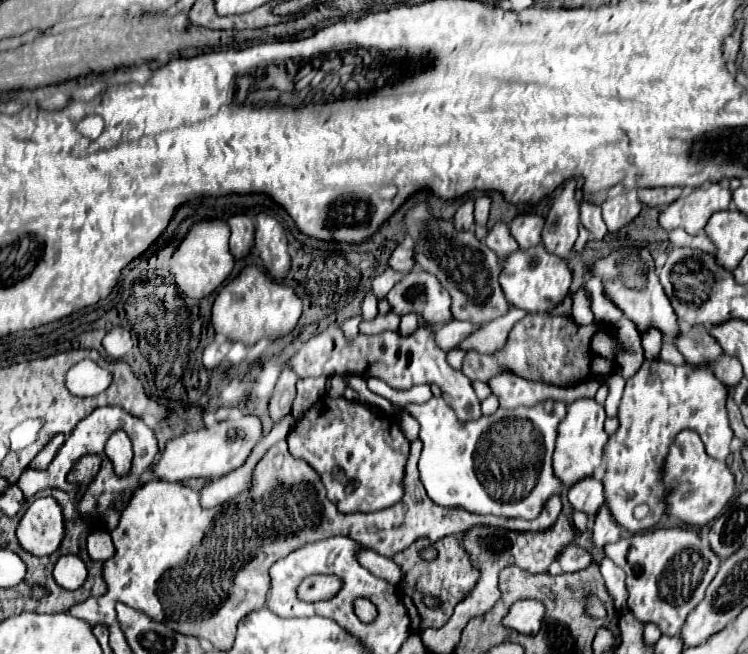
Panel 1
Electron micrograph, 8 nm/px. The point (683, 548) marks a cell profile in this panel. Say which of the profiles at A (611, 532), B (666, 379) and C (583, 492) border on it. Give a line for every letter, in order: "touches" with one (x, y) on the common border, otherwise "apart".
A: touches (612, 542)
B: touches (640, 531)
C: apart

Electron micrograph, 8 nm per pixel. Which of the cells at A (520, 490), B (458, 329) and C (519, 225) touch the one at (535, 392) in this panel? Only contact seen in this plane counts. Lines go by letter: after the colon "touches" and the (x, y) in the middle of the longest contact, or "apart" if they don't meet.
A: touches (535, 404)
B: apart
C: apart

